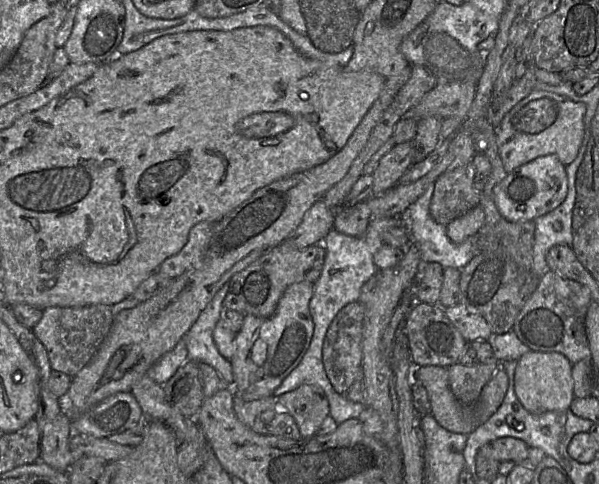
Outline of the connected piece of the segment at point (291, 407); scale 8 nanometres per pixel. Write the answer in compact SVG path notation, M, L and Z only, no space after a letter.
M303 384L276 398L281 409L295 420L303 438L314 436L330 414L329 402L319 386Z

